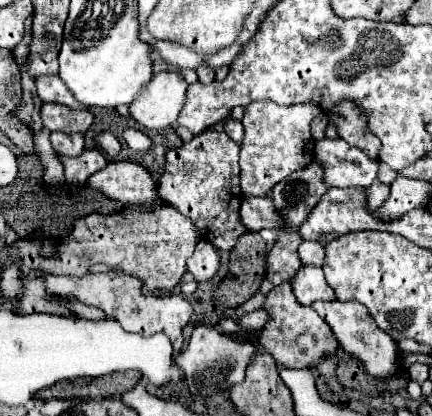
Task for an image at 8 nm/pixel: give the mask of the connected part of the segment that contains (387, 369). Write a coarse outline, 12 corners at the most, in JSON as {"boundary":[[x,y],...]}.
{"boundary":[[314,302],[368,376],[402,372],[400,350],[358,302]]}

